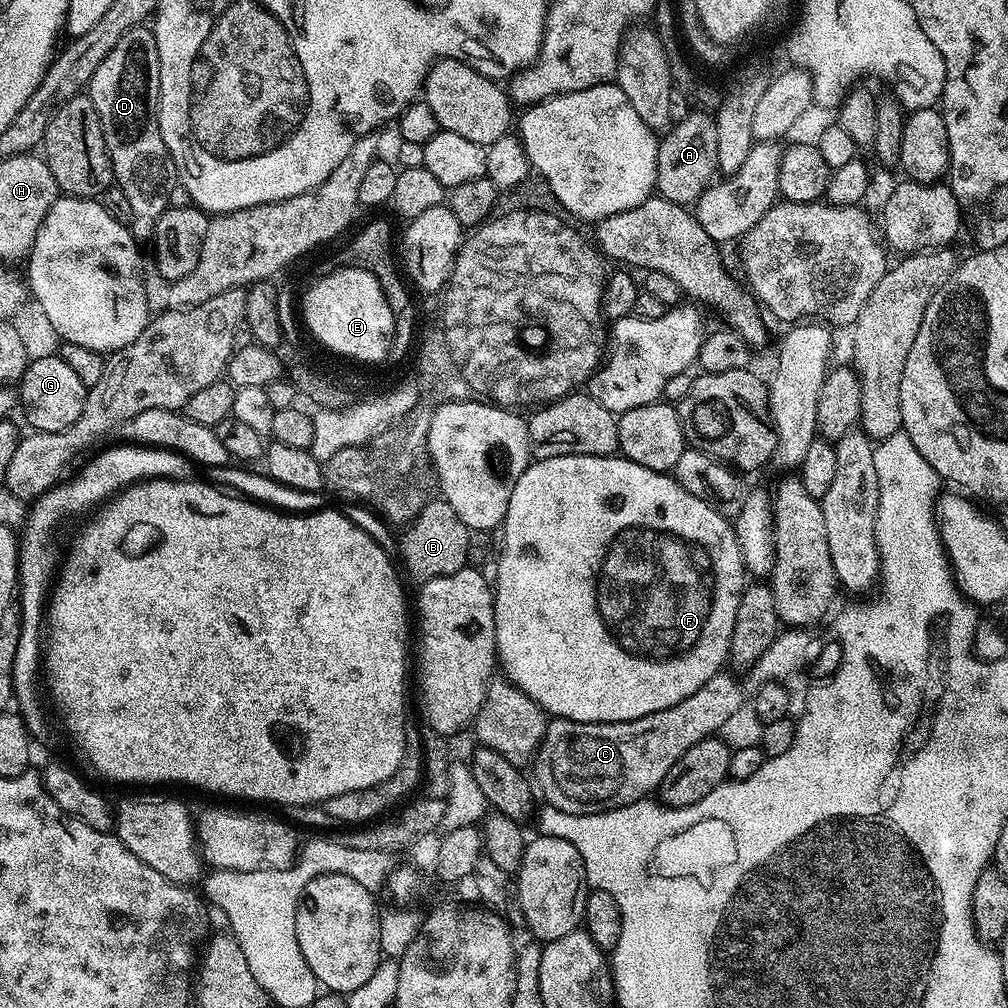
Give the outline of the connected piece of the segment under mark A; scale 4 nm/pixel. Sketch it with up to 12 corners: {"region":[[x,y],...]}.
{"region":[[689,111],[659,137],[655,191],[695,205],[718,176],[718,130]]}

